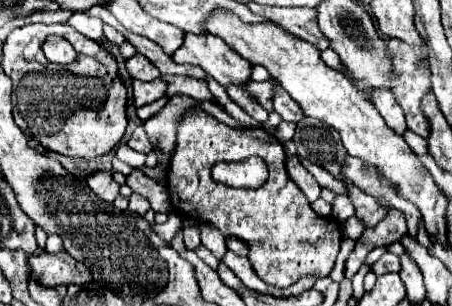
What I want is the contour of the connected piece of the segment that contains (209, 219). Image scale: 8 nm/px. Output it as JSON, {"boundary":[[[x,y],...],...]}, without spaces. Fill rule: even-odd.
{"boundary":[[[192,107],[184,113],[182,121],[178,123],[176,129],[176,149],[170,159],[170,171],[168,171],[168,187],[170,187],[170,199],[174,205],[178,203],[190,203],[190,213],[184,213],[188,217],[194,217],[202,223],[212,223],[220,229],[222,235],[226,237],[238,237],[248,243],[250,247],[250,263],[258,277],[274,287],[290,287],[304,275],[316,275],[316,278],[324,278],[334,267],[340,241],[342,241],[342,231],[340,223],[334,219],[322,219],[318,217],[306,199],[306,195],[298,189],[298,185],[290,179],[286,171],[286,151],[282,143],[274,137],[268,135],[262,127],[228,127],[214,119],[210,113],[206,113],[200,107]],[[248,157],[262,157],[268,165],[268,181],[260,189],[234,189],[222,183],[216,183],[210,175],[212,167],[218,161],[242,161]]]}

